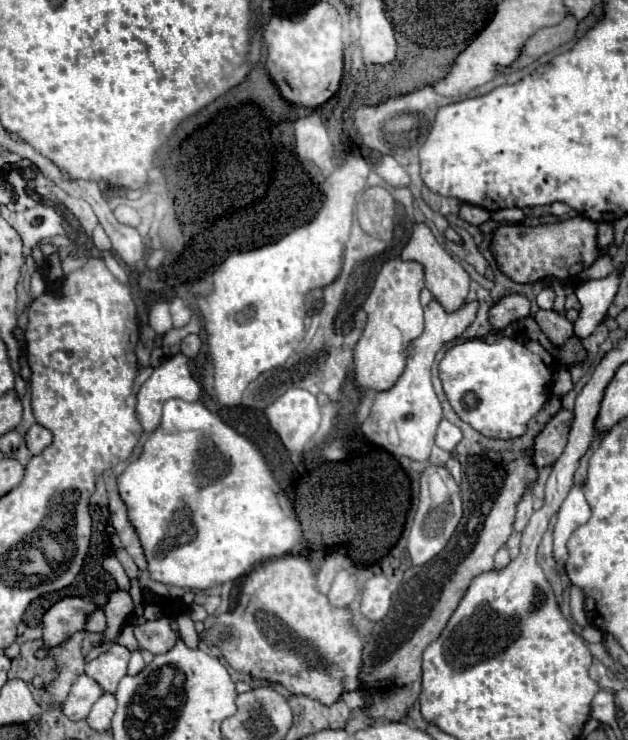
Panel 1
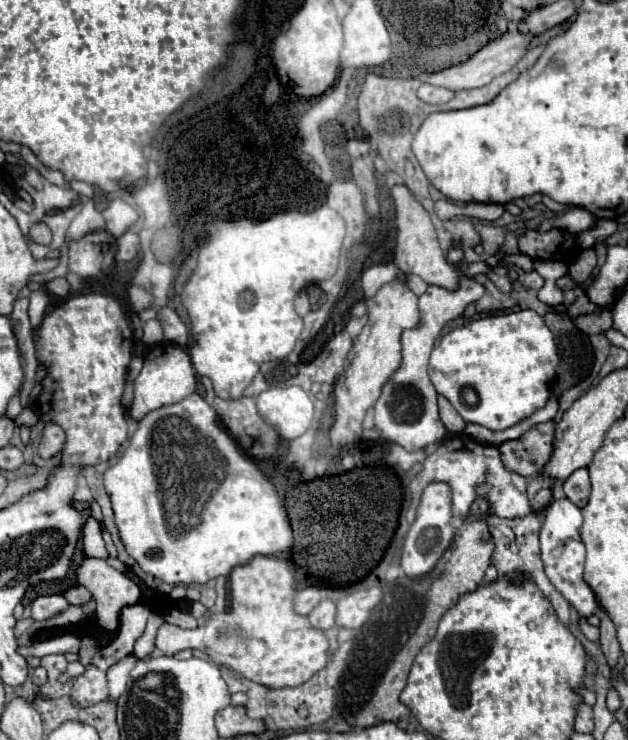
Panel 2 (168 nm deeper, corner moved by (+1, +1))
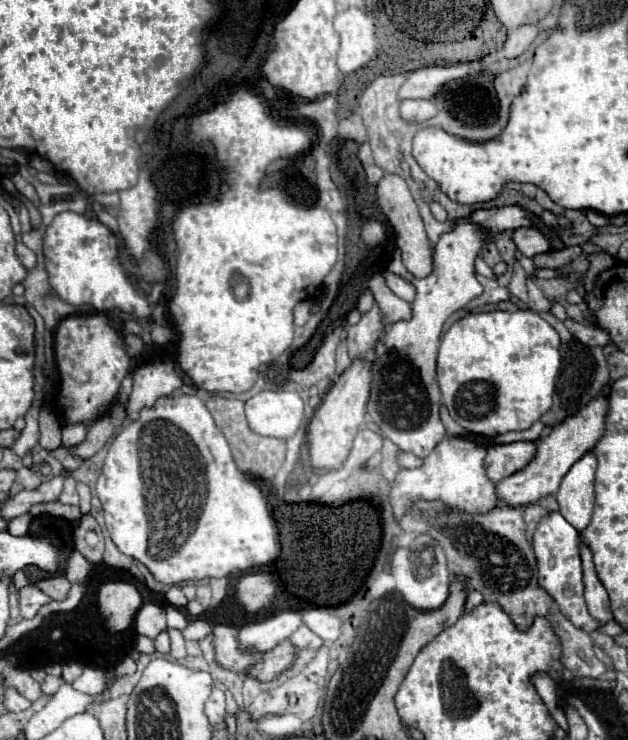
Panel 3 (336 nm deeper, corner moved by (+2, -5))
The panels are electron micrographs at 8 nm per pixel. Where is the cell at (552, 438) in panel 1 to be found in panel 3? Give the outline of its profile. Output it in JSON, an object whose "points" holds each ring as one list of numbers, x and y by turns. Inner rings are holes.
{"points":[[510,443,510,445,492,445,486,455,488,477,498,483,508,475,524,469,536,455,536,443]]}

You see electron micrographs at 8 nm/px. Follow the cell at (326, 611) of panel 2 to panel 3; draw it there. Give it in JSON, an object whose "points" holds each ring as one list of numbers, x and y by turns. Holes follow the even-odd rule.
{"points":[[302,625,298,631,294,631,290,635,290,641,300,649,318,649,322,645,322,639,316,633,312,633,306,625]]}

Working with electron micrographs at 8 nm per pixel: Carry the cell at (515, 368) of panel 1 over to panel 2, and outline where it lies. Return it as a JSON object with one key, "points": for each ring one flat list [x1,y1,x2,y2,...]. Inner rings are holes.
{"points":[[525,309,485,315,451,329,431,353,429,377,437,393,447,397,467,423,503,431,547,403,557,363,553,333,541,315]]}

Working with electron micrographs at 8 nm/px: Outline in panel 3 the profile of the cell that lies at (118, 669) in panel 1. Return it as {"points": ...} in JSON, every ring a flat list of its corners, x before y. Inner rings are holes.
{"points":[[146,603,144,607,140,607,138,615,134,617,134,629,136,629,136,633,154,639,160,631,166,629,164,609,154,603]]}

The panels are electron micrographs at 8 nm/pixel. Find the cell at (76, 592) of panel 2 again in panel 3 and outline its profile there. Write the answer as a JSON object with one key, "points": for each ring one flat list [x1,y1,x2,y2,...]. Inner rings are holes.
{"points":[[56,575,56,577,50,577,46,581,40,581,36,583,48,597,52,597,54,601,62,601,66,599,68,591,70,591,70,581,64,577,64,575]]}

